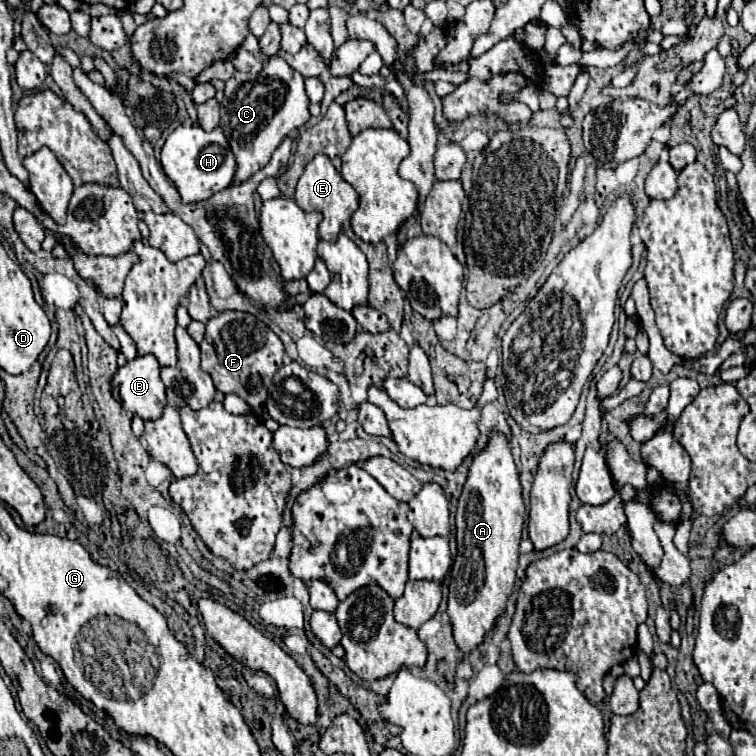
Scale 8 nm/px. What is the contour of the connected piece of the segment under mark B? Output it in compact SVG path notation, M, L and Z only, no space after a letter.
M144 354L144 356L136 356L134 360L120 366L112 378L112 392L124 410L138 414L142 420L160 418L162 410L166 406L166 392L164 392L162 380L160 380L158 360L152 354Z

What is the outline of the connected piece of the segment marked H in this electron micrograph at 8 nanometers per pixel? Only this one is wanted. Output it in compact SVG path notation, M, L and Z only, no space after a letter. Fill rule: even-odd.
M186 124L178 126L166 138L166 144L162 146L160 162L166 176L178 188L182 202L208 200L216 192L228 188L236 174L236 158L220 128L214 128L212 132L204 132L200 126L186 126Z

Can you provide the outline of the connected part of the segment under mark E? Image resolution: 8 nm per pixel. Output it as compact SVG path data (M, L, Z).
M318 154L306 164L306 168L304 168L304 172L302 172L300 180L298 180L294 200L306 212L318 210L318 212L324 214L324 220L320 222L318 232L320 232L320 238L328 240L328 242L334 242L334 238L342 230L342 224L346 224L350 220L350 216L358 210L356 190L340 176L340 172L332 166L332 162L330 162L330 158L326 154Z

